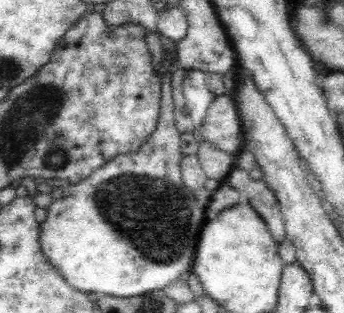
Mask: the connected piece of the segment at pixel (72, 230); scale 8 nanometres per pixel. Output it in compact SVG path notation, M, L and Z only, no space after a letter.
M166 50L164 59L170 67L163 70L161 115L153 135L137 151L116 155L87 179L66 188L65 197L49 205L45 221L40 223L43 255L73 289L87 294L94 291L98 295L133 297L162 290L181 279L183 273L191 273L196 243L207 219L206 210L197 206L194 193L184 185L182 179L181 134L175 124L172 85L173 73L179 69L178 55Z

